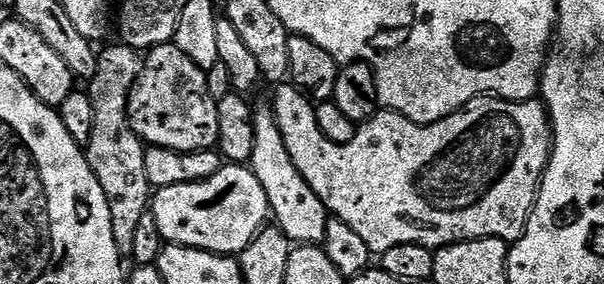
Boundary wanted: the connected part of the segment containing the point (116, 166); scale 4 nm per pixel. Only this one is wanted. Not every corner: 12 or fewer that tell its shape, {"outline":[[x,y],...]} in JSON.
{"outline":[[114,42],[88,81],[84,149],[122,258],[151,208],[146,143],[129,120],[143,56]]}

